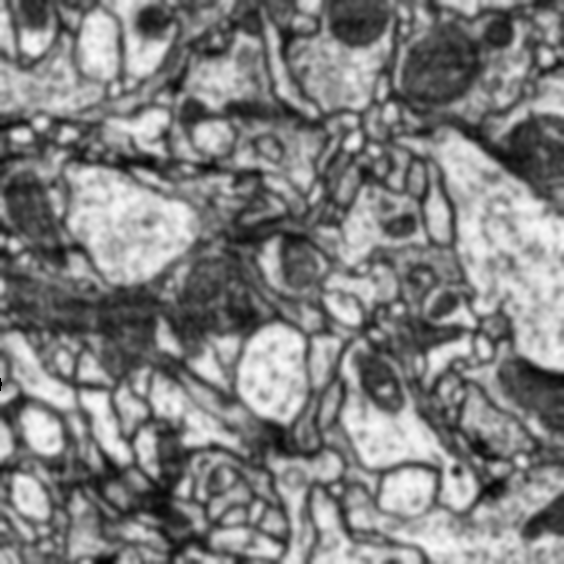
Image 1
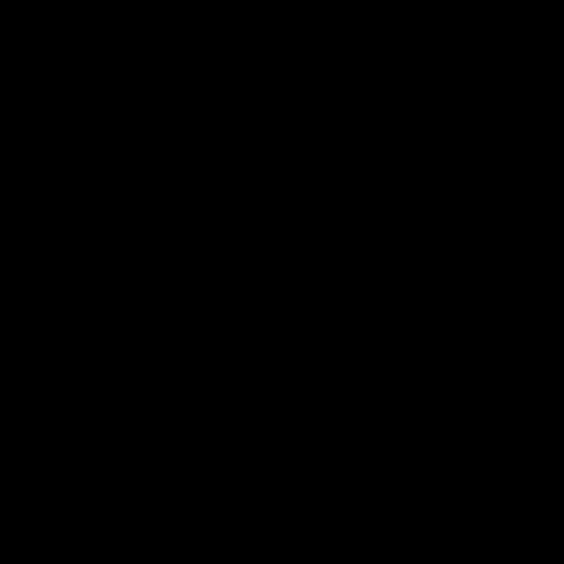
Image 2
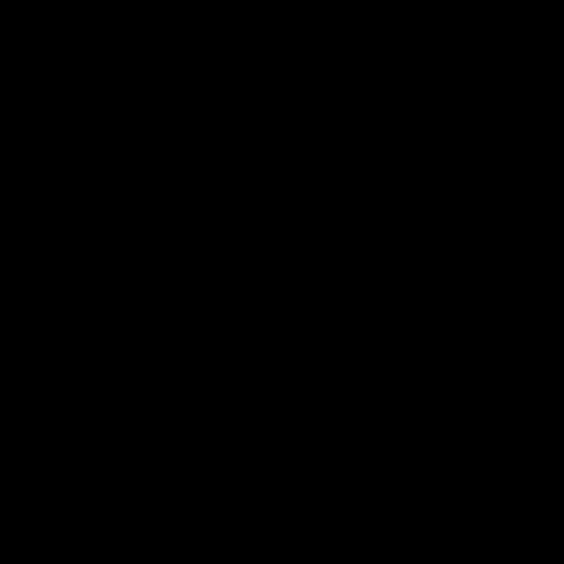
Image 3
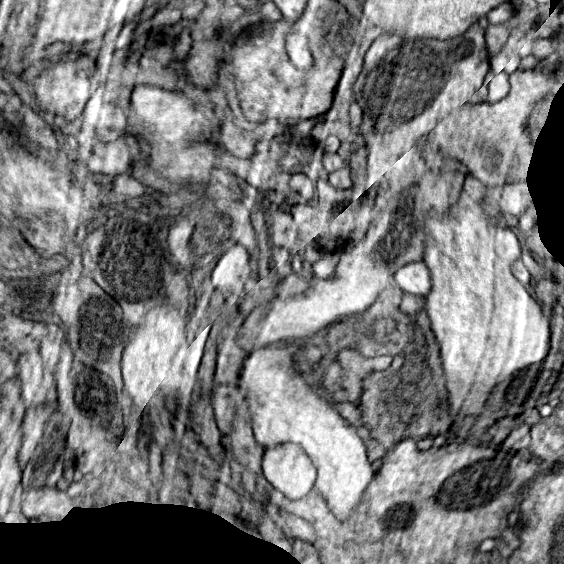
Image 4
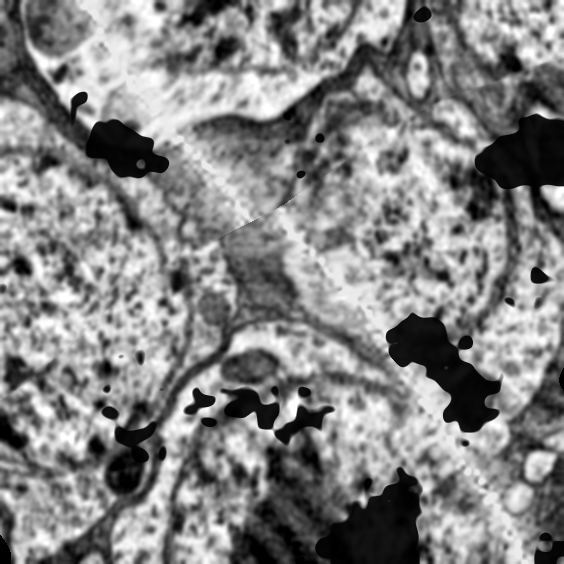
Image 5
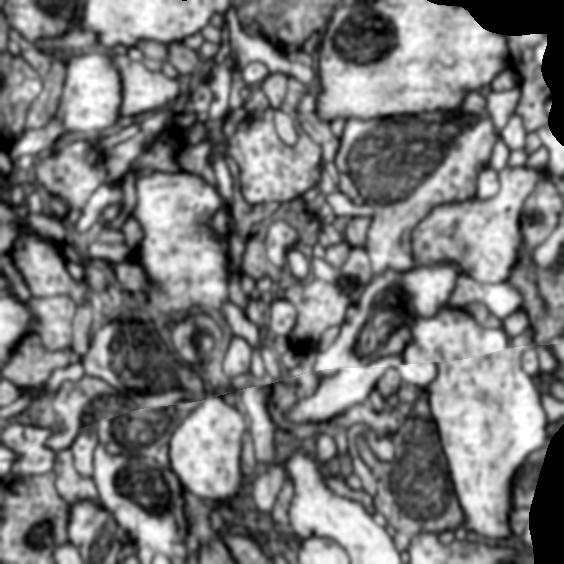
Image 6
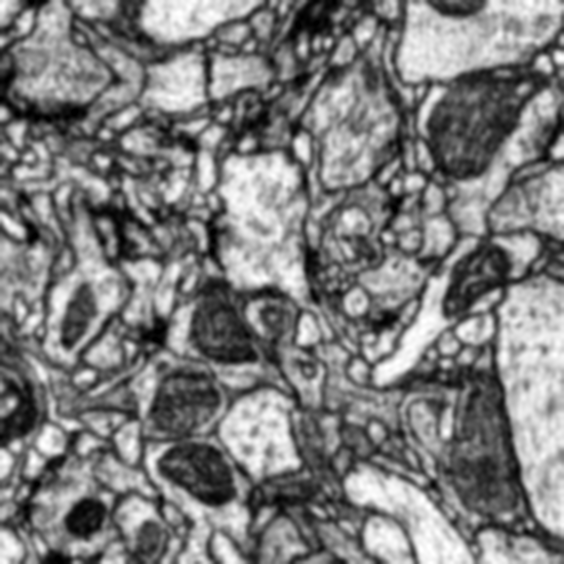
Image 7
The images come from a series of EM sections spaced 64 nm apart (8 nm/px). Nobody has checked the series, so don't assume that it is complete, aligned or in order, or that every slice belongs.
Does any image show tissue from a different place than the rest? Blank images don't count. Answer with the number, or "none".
5

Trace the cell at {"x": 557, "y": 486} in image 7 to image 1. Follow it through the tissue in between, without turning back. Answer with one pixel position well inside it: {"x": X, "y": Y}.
{"x": 512, "y": 243}

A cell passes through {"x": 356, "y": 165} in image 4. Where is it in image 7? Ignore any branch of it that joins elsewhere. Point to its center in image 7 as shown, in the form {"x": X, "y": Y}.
{"x": 434, "y": 203}

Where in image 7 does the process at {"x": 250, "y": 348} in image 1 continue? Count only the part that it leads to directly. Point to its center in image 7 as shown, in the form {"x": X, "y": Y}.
{"x": 257, "y": 433}

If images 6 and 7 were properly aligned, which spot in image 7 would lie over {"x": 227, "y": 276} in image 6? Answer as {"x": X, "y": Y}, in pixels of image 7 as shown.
{"x": 298, "y": 262}

